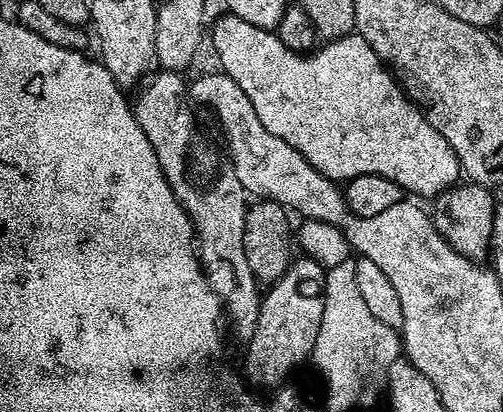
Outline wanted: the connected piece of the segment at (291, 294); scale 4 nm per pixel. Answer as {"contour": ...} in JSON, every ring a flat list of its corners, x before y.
{"contour":[[301,255,294,258,285,275,275,281,268,292,264,292,259,304,257,324,253,327,253,335,245,343,247,354,243,357,242,372,252,386,282,386,294,365,306,366,310,362,311,351,316,345,321,319,324,317,325,286,324,269,315,260]]}

